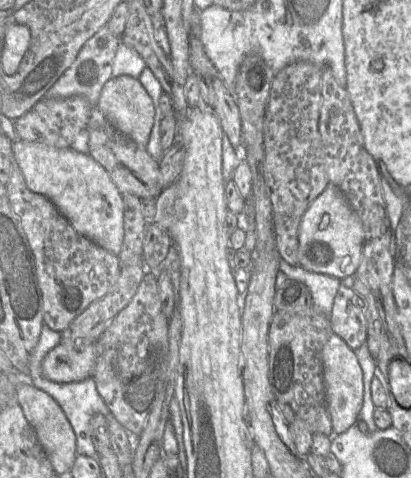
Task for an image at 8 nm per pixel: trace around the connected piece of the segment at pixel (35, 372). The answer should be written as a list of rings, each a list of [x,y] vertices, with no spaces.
[[[44,323],[41,329],[38,344],[29,359],[28,374],[33,385],[52,396],[64,411],[76,436],[77,455],[86,455],[88,457],[98,459],[98,453],[96,452],[90,435],[90,420],[94,414],[102,414],[106,417],[111,415],[111,412],[99,395],[95,380],[93,377],[88,377],[87,379],[79,382],[56,383],[45,378],[42,373],[43,359],[49,351],[60,343],[60,341],[61,333],[50,329],[48,325]]]

